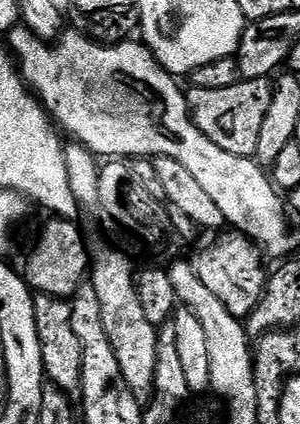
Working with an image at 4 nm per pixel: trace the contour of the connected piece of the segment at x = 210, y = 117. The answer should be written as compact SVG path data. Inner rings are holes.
M271 78L257 80L240 80L229 88L213 88L212 90L186 91L187 108L191 118L217 144L217 148L225 148L225 152L233 152L233 156L254 158L261 133L265 112L269 112L269 104L273 100L273 82Z

